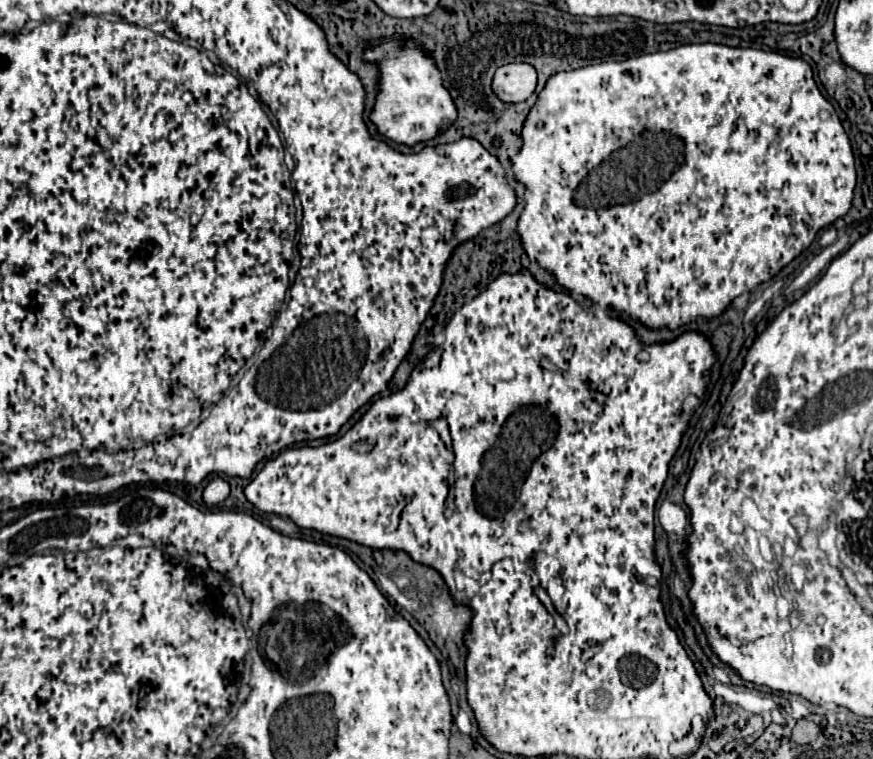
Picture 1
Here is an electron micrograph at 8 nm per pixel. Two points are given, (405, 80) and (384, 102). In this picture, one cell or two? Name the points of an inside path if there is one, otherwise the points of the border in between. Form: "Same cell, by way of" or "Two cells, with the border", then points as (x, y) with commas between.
Same cell, by way of (393, 92)

